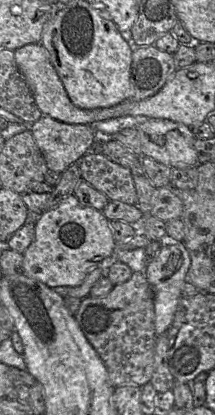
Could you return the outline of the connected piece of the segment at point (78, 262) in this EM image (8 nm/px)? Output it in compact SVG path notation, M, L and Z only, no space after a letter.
M69 195L56 207L43 212L36 218L35 238L23 253L22 273L40 281L50 288L58 286L78 286L89 272L98 266L107 266L115 247L115 240L109 220L94 208L82 205L75 195Z

